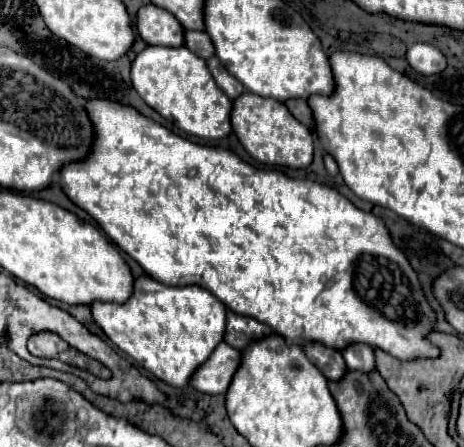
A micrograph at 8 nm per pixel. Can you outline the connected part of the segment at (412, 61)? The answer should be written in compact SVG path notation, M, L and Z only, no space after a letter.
M413 44L409 50L407 50L407 62L409 66L419 72L419 74L439 74L447 62L445 62L445 56L431 44Z

